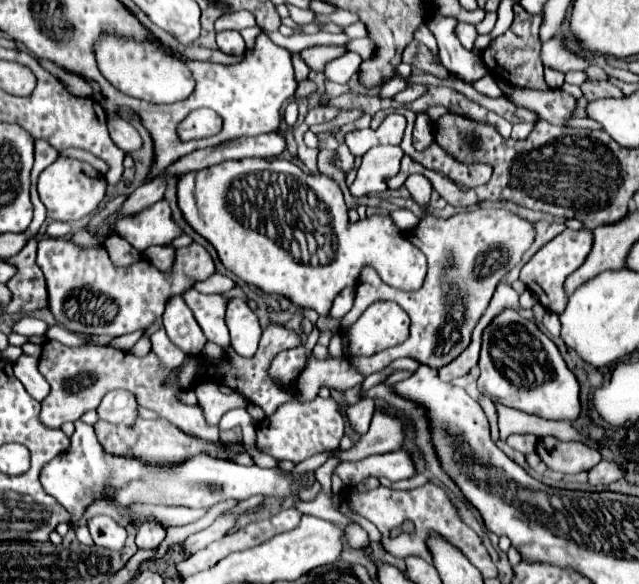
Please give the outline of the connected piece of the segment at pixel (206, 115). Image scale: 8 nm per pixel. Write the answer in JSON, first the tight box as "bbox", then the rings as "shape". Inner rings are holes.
{"bbox":[178,108,222,140],"shape":[[[198,108],[190,112],[178,126],[178,136],[182,140],[204,138],[204,135],[215,135],[222,128],[222,118],[208,108]]]}

